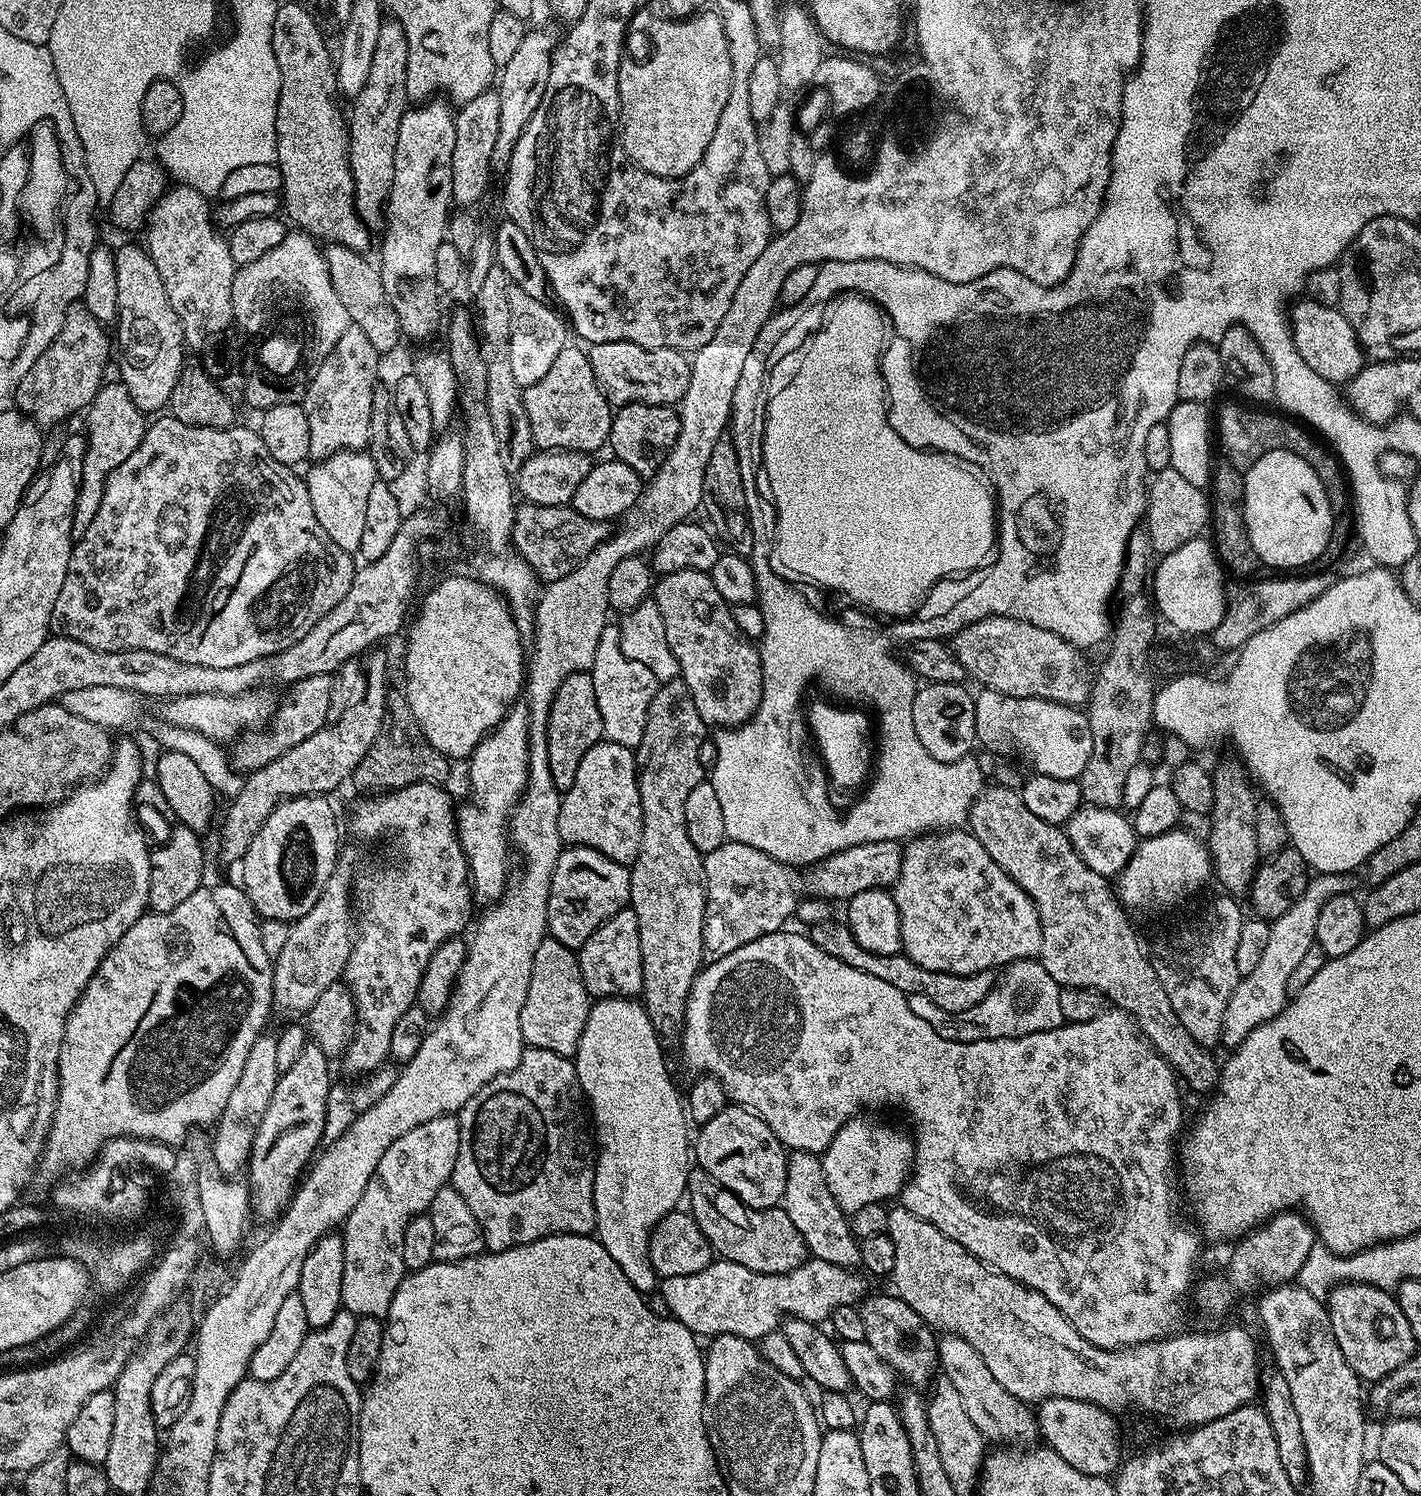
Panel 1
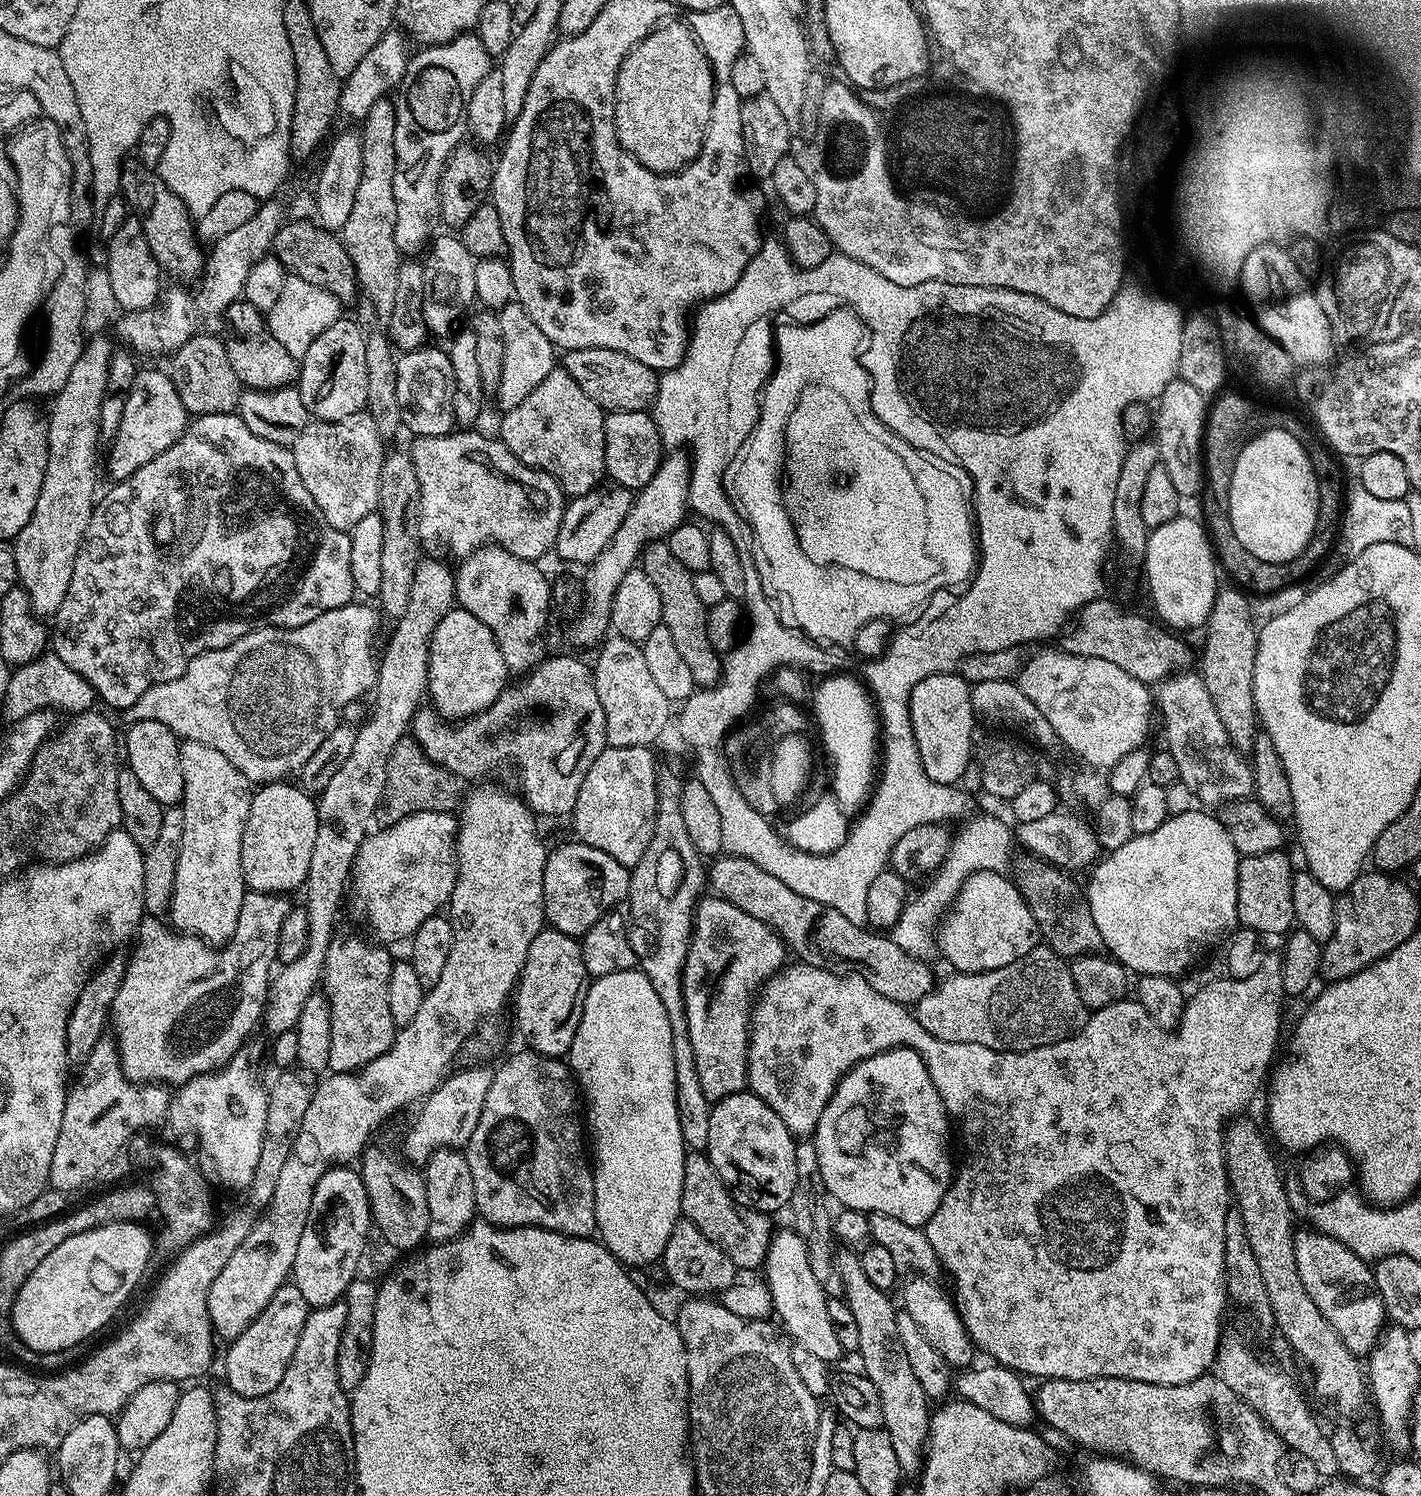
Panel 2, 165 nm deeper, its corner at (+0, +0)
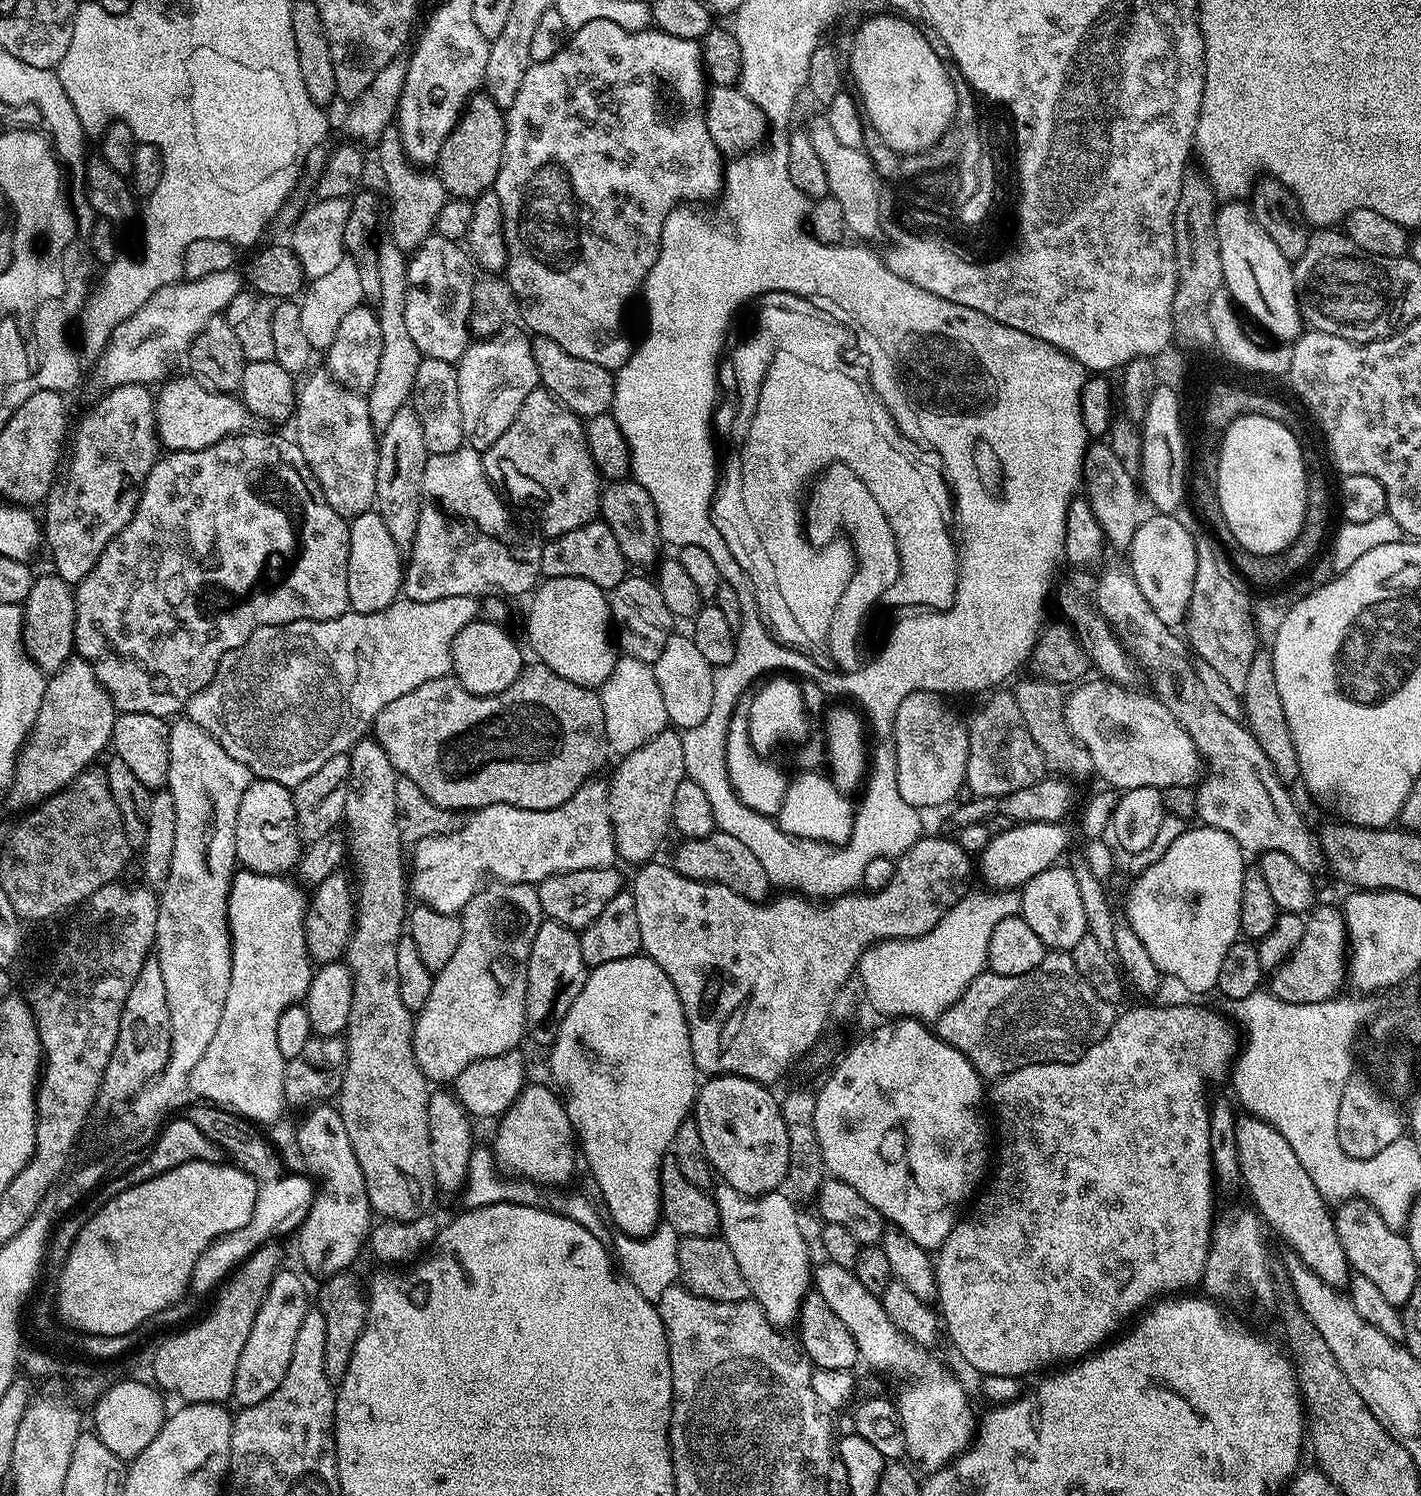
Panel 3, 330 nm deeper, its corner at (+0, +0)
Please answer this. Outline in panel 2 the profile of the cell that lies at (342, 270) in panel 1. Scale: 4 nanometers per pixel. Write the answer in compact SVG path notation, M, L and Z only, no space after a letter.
M289 219L278 230L271 246L277 260L282 262L291 275L300 280L310 282L310 286L318 286L330 294L334 294L341 302L355 301L358 296L356 271L354 262L350 262L350 254L344 248L343 239L337 233L327 232L312 220Z

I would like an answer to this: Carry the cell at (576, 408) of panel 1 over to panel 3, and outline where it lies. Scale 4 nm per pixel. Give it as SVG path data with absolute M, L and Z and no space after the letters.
M538 386L522 402L506 434L482 453L488 481L502 490L509 501L529 508L545 537L570 534L570 530L597 519L600 511L602 477L588 449L584 425L581 417Z

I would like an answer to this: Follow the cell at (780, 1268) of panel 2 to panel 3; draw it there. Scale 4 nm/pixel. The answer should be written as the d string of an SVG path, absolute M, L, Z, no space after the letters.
M723 1182L717 1183L714 1188L720 1219L719 1235L730 1246L730 1251L738 1261L738 1270L742 1270L742 1278L746 1278L751 1299L755 1300L774 1327L784 1330L787 1329L787 1324L795 1325L799 1321L804 1296L814 1280L814 1260L808 1257L808 1244L804 1241L804 1232L800 1229L800 1220L796 1217L795 1206L792 1205L793 1197L783 1196L782 1193L783 1191L777 1190L767 1192L764 1196L747 1196Z

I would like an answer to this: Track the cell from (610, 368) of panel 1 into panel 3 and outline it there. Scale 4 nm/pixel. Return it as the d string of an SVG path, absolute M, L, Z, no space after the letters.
M533 335L531 341L540 384L558 403L581 418L597 416L611 409L616 382L609 369L598 366L598 362L586 362L582 358L574 358L574 354L566 354L558 342L545 336Z

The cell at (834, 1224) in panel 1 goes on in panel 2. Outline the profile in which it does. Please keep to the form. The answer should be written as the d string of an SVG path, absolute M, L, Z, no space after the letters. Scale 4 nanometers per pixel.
M840 1250L835 1253L834 1259L838 1278L842 1278L842 1298L850 1306L858 1325L858 1359L864 1363L863 1375L874 1382L878 1398L882 1398L882 1427L890 1438L890 1446L894 1446L901 1473L919 1473L924 1467L933 1409L926 1390L922 1390L918 1377L910 1370L910 1361L898 1334L897 1305L888 1301L889 1293L878 1290L878 1286L868 1281L857 1253Z

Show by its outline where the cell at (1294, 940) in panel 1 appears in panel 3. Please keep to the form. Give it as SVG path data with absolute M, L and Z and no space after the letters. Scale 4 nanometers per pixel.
M1168 1004L1165 1008L1128 1008L1125 1012L1121 1011L1110 1030L1090 1050L1086 1050L1084 1056L1076 1060L1071 1060L1068 1064L1031 1064L1022 1066L1022 1070L1014 1070L1010 1074L999 1077L996 1084L991 1085L990 1100L992 1096L992 1108L996 1111L996 1124L1000 1127L1000 1160L1004 1165L996 1172L996 1177L992 1180L992 1188L985 1187L979 1193L980 1201L972 1208L972 1213L968 1217L957 1219L956 1224L950 1230L950 1234L945 1238L934 1256L934 1267L936 1269L936 1300L938 1301L938 1312L942 1317L943 1327L948 1330L948 1336L952 1339L951 1347L956 1349L958 1354L962 1354L966 1361L970 1362L981 1377L990 1374L1006 1374L1017 1378L1024 1378L1031 1368L1040 1368L1043 1364L1056 1366L1061 1362L1075 1362L1081 1356L1089 1355L1101 1347L1109 1338L1115 1337L1121 1331L1120 1323L1123 1320L1131 1321L1141 1310L1147 1309L1157 1298L1163 1298L1169 1294L1180 1294L1185 1290L1201 1283L1204 1279L1204 1267L1208 1257L1208 1247L1212 1241L1212 1226L1214 1223L1214 1213L1216 1208L1216 1192L1218 1184L1214 1179L1212 1170L1212 1154L1210 1152L1210 1118L1208 1110L1210 1099L1204 1093L1204 1083L1207 1080L1225 1079L1230 1065L1234 1060L1234 1053L1238 1048L1238 1040L1228 1029L1227 1024L1214 1012L1208 1008L1199 1008L1196 1004Z

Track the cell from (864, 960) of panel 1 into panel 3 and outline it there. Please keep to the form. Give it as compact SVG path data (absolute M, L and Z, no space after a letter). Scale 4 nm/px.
M717 830L706 838L681 839L679 843L676 853L670 857L670 863L678 874L691 880L704 880L707 884L721 884L747 900L764 902L769 899L770 885L766 870L762 870L758 857L742 846L738 838Z

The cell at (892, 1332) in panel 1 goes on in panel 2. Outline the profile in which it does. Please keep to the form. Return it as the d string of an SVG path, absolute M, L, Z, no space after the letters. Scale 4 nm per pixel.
M804 1138L797 1143L794 1166L796 1167L796 1177L794 1178L794 1194L790 1205L791 1227L800 1235L806 1246L806 1254L810 1258L810 1271L814 1273L818 1286L822 1286L822 1290L829 1298L843 1297L842 1278L838 1278L834 1247L832 1248L832 1244L837 1243L836 1233L832 1230L834 1212L833 1209L828 1209L829 1201L826 1199L824 1191L822 1170L818 1166L816 1145L811 1139Z

